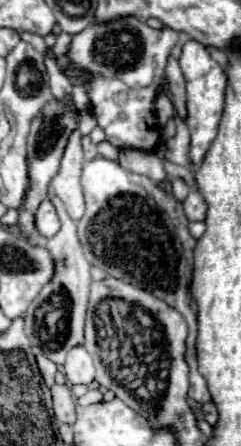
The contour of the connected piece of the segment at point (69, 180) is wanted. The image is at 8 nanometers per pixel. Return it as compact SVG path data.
M75 130L65 148L61 170L51 182L51 194L63 202L67 214L73 220L79 220L85 214L85 198L83 198L83 188L81 188L83 164L85 160L83 160L83 150L81 150L81 134Z

